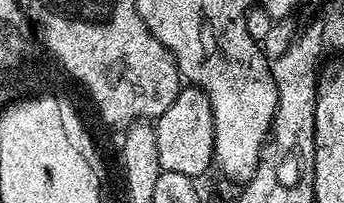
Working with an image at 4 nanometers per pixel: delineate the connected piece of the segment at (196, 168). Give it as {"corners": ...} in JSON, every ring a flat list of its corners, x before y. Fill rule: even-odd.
{"corners":[[191,84,181,88,178,92,178,96,174,96,174,104,170,104,170,108,166,108,166,112,162,112,162,116,155,119,154,129,156,131,156,143,158,144,158,164,160,165,161,170,165,170,166,172,182,172,182,176,186,176,193,180,200,180,200,177,202,177,208,169,213,169,216,156,216,153,214,152,214,116,212,115,212,109,210,108,210,100,201,92,201,90,199,90,199,88]]}

